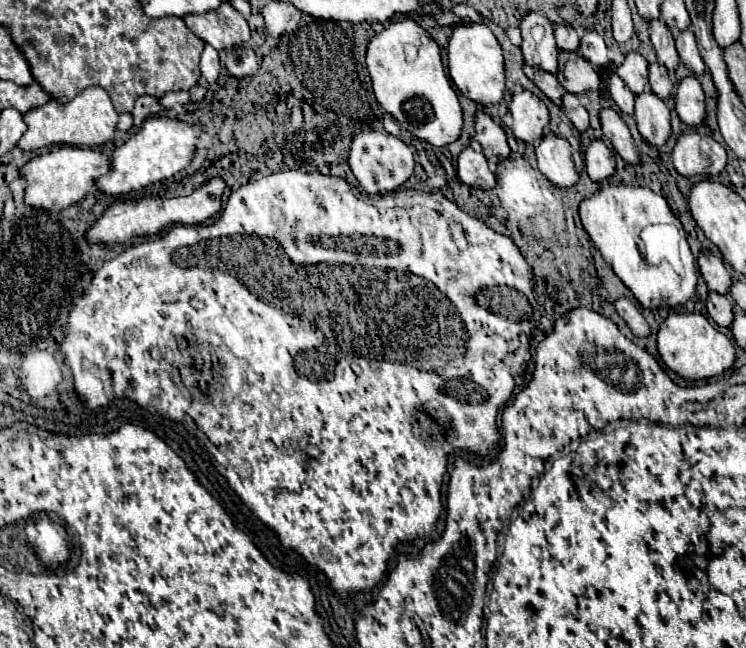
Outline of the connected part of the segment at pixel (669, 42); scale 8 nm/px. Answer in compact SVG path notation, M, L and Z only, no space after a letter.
M659 20L649 22L649 30L651 30L651 42L657 52L659 64L663 64L669 72L673 72L679 64L679 54L675 50L675 40L671 30L667 30L667 26Z

